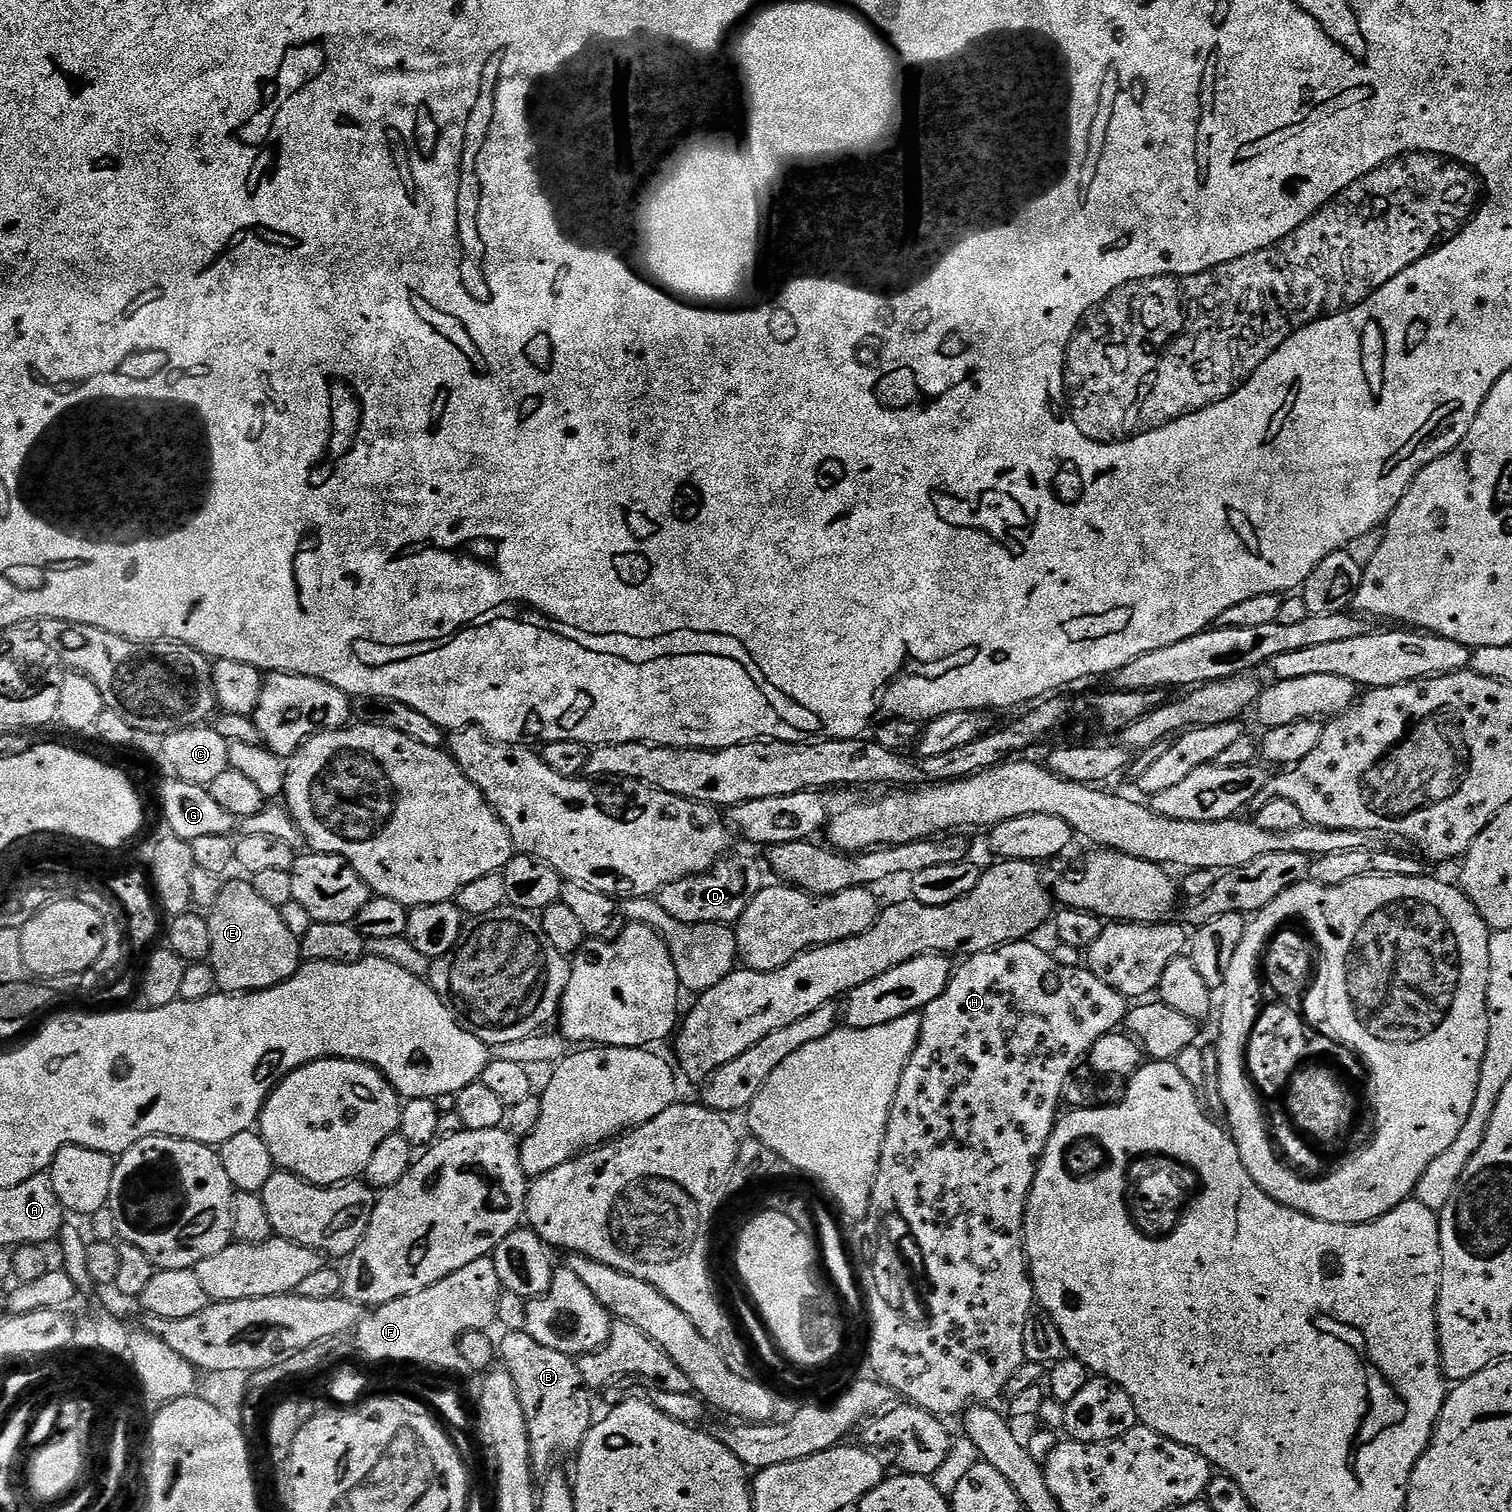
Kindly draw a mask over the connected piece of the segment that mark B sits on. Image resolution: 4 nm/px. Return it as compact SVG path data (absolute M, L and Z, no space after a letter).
M525 1331L504 1332L501 1337L498 1356L504 1359L502 1367L514 1378L518 1402L522 1402L522 1414L526 1414L532 1467L544 1474L557 1467L559 1456L571 1457L579 1453L580 1443L594 1423L590 1392L580 1373L580 1365L573 1357L550 1350L550 1346L542 1346L542 1342L534 1342Z

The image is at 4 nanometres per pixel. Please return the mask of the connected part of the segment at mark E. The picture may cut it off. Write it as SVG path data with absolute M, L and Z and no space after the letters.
M247 879L228 880L222 886L222 894L218 894L218 902L207 913L210 926L210 963L216 975L216 986L219 991L261 992L263 988L272 988L276 984L286 982L300 969L300 942L298 937L290 934L286 922L282 922L282 914L278 908L270 906L258 895L258 890Z

